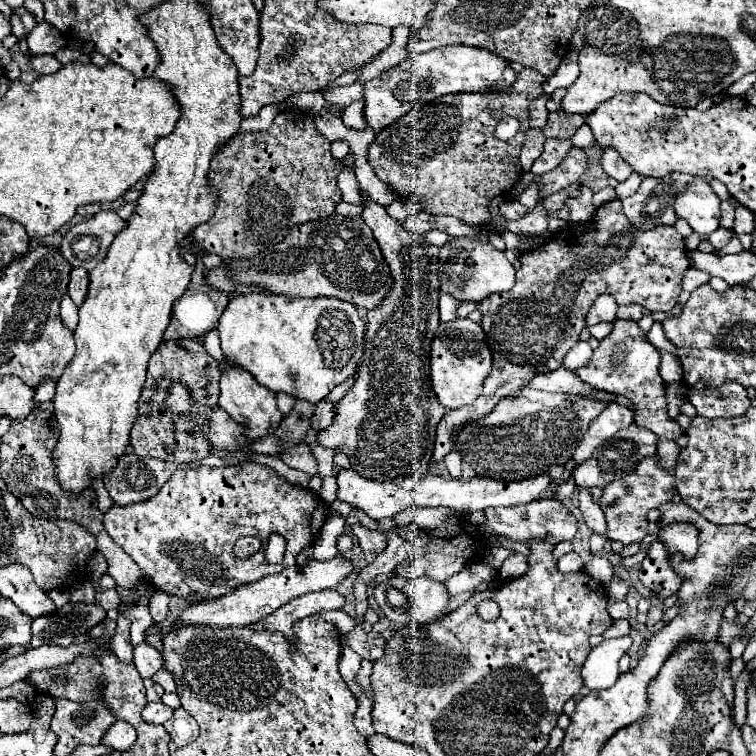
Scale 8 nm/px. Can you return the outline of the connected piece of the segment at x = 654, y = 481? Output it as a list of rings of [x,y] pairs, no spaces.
[[[656,454],[646,456],[646,460],[642,460],[642,464],[638,464],[638,468],[630,476],[616,480],[608,488],[604,488],[600,506],[608,522],[608,538],[620,540],[622,544],[642,542],[644,536],[648,534],[648,510],[664,502],[670,502],[674,494],[676,494],[674,472],[666,472],[664,468],[660,468]]]

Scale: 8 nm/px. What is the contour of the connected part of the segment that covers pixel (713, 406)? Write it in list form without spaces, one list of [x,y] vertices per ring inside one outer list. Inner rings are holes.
[[[730,380],[730,384],[722,384],[722,388],[706,388],[702,392],[688,388],[686,398],[696,408],[698,416],[704,418],[742,416],[751,406],[746,388],[742,388],[742,384],[734,384],[734,380]]]

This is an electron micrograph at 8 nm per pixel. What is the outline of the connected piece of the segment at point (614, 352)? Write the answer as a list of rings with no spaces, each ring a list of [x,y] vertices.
[[[616,320],[614,330],[608,338],[600,342],[600,346],[592,352],[590,360],[576,368],[574,372],[586,380],[588,384],[602,388],[606,392],[622,394],[632,400],[634,404],[634,422],[642,428],[652,430],[660,438],[676,440],[684,434],[684,430],[668,420],[666,414],[666,394],[664,394],[664,382],[660,378],[660,354],[658,350],[646,340],[646,334],[638,328],[638,322],[634,320]]]

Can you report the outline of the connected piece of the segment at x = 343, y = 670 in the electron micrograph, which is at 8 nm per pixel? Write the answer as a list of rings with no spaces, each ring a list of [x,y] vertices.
[[[344,646],[342,648],[342,656],[340,656],[340,674],[342,674],[342,678],[344,678],[344,682],[348,684],[348,688],[350,688],[350,692],[356,696],[356,698],[360,698],[360,694],[362,694],[362,688],[356,684],[356,674],[358,674],[358,670],[360,670],[360,656],[350,648],[350,646]]]

